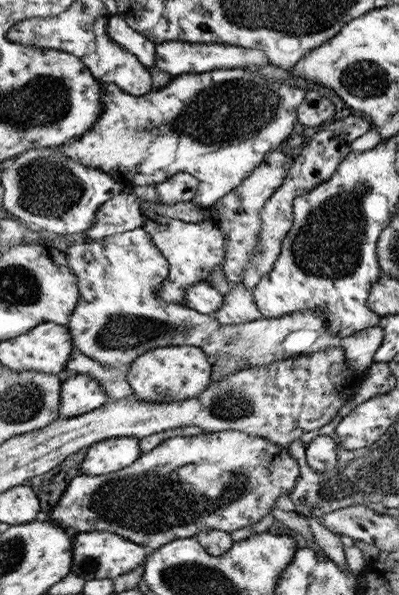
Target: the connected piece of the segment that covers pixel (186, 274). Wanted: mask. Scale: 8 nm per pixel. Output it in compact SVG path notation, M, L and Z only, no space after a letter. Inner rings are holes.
M151 212L145 216L145 231L151 233L155 245L169 262L167 279L159 286L157 295L162 301L183 305L190 285L207 280L211 272L221 269L226 259L227 235L213 222L183 222L177 218Z

